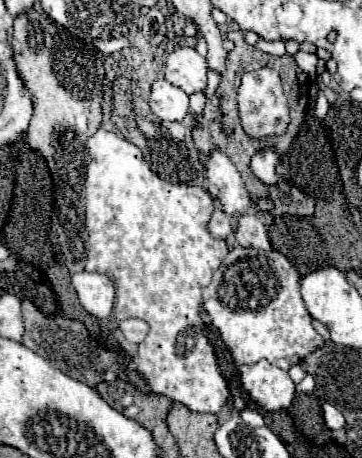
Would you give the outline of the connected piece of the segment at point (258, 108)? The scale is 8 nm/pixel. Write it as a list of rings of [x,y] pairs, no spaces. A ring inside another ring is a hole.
[[[263,67],[259,71],[251,71],[245,73],[241,79],[241,87],[239,87],[239,117],[241,117],[241,125],[245,129],[247,135],[259,139],[259,137],[273,137],[273,135],[281,135],[287,125],[289,125],[289,107],[287,107],[287,97],[283,93],[281,87],[281,79],[277,75],[277,71]]]

